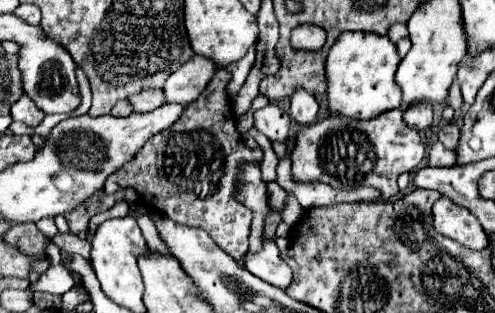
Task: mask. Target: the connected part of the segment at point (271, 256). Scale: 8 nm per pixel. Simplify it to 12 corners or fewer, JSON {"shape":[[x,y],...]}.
{"shape":[[274,240],[260,254],[244,256],[254,276],[280,290],[292,284],[292,270]]}

